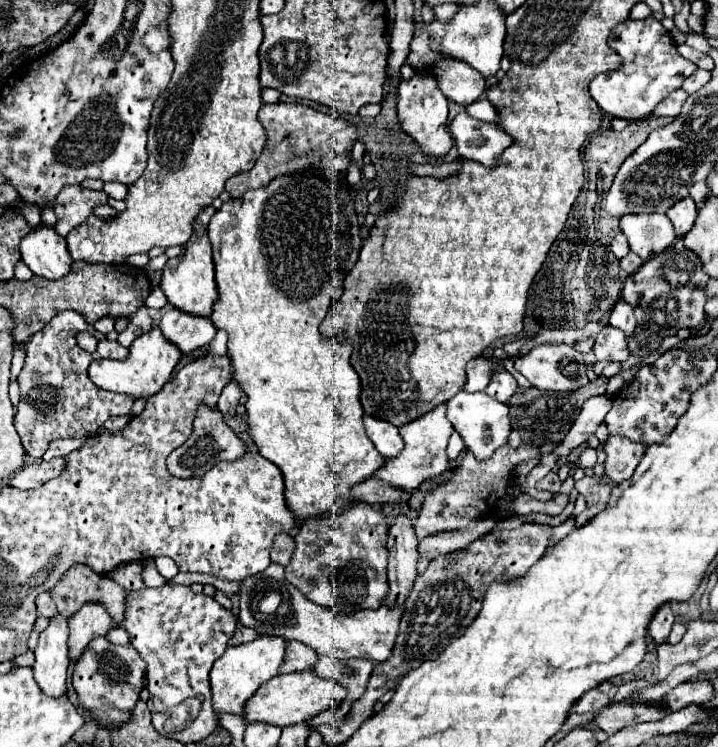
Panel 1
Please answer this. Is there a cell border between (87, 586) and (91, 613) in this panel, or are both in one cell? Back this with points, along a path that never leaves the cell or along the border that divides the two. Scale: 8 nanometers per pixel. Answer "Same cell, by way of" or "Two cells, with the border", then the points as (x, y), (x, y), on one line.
Two cells, with the border (72, 617), (82, 609), (82, 606), (92, 602), (97, 602), (101, 605), (111, 617)

